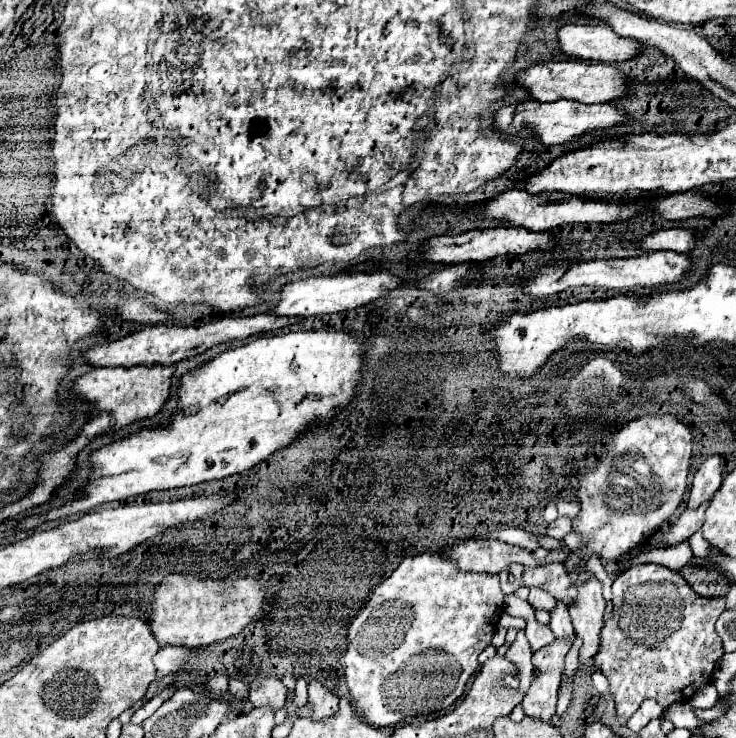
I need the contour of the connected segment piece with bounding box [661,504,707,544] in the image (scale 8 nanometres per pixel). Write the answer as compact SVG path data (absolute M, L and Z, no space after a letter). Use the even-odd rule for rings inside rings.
M703 504L697 510L685 510L681 518L669 528L669 532L661 534L661 542L665 544L679 544L685 542L691 534L695 534L703 526L703 512L707 510L707 504Z

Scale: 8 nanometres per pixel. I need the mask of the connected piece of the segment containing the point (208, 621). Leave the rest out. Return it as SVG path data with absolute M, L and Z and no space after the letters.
M169 574L165 576L165 582L155 588L155 600L153 600L153 616L151 616L151 632L157 638L159 644L173 644L173 646L185 646L185 648L199 648L209 646L213 642L221 642L237 632L241 632L261 610L263 606L263 582L261 578L241 578L233 576L231 584L221 584L219 580L199 580L187 574Z

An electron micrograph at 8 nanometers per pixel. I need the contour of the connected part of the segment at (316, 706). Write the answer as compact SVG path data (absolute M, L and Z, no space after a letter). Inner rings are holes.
M311 682L309 684L309 698L307 698L313 706L313 712L311 712L311 720L323 720L323 718L329 718L337 712L337 704L339 704L339 698L335 694L331 694L325 686L321 686L319 682Z

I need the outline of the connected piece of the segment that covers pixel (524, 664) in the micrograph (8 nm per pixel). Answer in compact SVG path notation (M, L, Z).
M519 631L515 641L506 652L509 661L515 663L519 668L519 686L523 694L526 694L533 680L533 665L531 658L533 652L526 639L525 631Z

